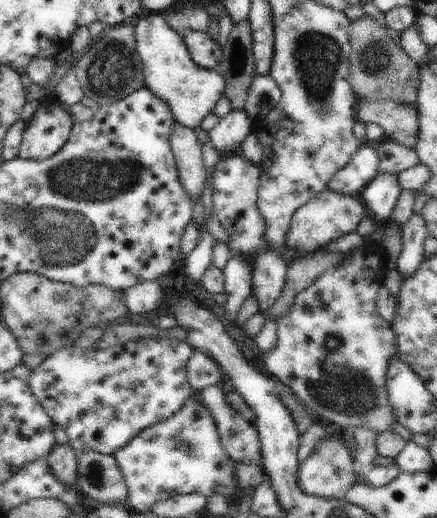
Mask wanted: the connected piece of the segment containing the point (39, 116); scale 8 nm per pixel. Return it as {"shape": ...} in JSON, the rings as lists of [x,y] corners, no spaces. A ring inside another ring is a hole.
{"shape":[[[52,98],[43,100],[26,123],[17,157],[35,160],[51,158],[61,150],[74,125],[67,109]]]}

